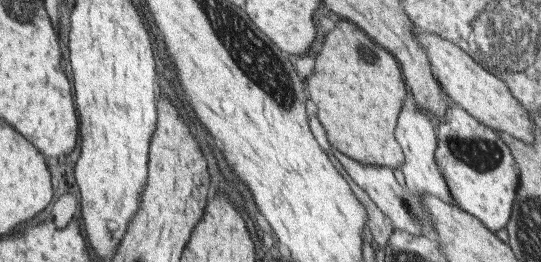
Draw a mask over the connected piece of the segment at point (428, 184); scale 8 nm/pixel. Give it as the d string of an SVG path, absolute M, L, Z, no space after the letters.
M412 97L405 101L401 108L402 111L395 128L395 138L401 145L405 155L402 173L410 193L419 202L420 197L424 197L428 193L428 195L434 195L446 203L452 203L453 197L450 195L450 189L446 185L446 180L444 180L440 168L436 165L435 151L438 141L436 141L437 138L432 125L433 117L430 117L426 111L422 111L420 107L417 107Z

